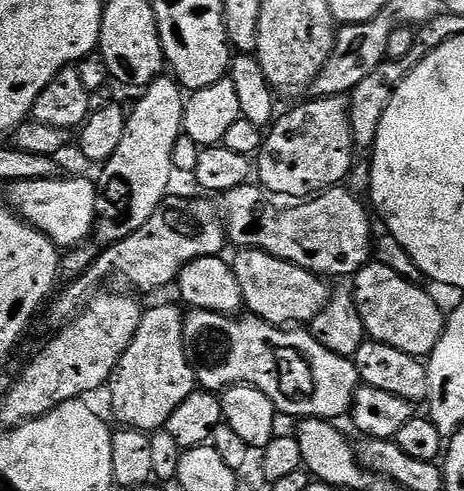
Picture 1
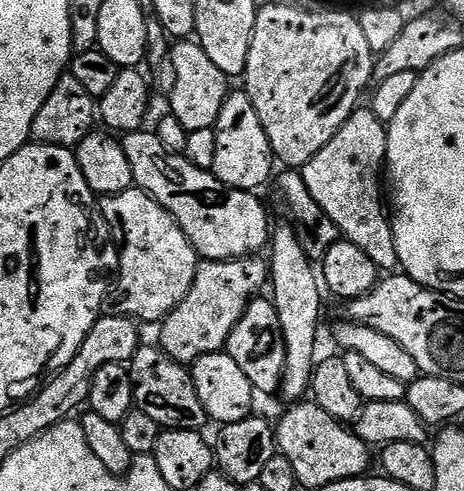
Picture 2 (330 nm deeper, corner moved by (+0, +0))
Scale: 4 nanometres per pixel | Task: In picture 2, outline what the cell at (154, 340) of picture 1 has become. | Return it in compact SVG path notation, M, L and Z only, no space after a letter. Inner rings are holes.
M260 258L243 260L204 260L197 267L196 277L182 302L168 316L160 328L159 347L179 364L190 366L206 354L225 351L230 330L242 318L248 303L260 287L269 283L269 265Z

